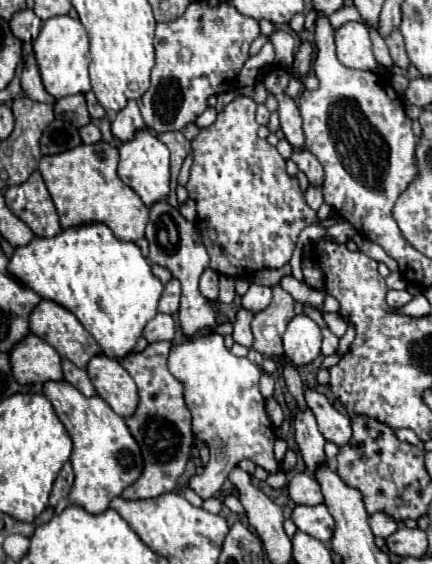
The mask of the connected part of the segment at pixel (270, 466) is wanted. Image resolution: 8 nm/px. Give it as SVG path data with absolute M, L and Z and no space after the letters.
M213 332L173 346L169 352L169 372L181 380L185 388L185 404L192 415L192 430L196 438L204 441L210 450L209 462L203 473L189 478L187 486L195 490L195 494L199 494L203 500L215 496L227 474L243 458L249 458L269 474L289 474L295 468L297 454L291 448L285 452L283 462L279 462L273 454L275 428L267 416L265 398L259 392L261 368L249 358L233 356L225 348L221 334Z

